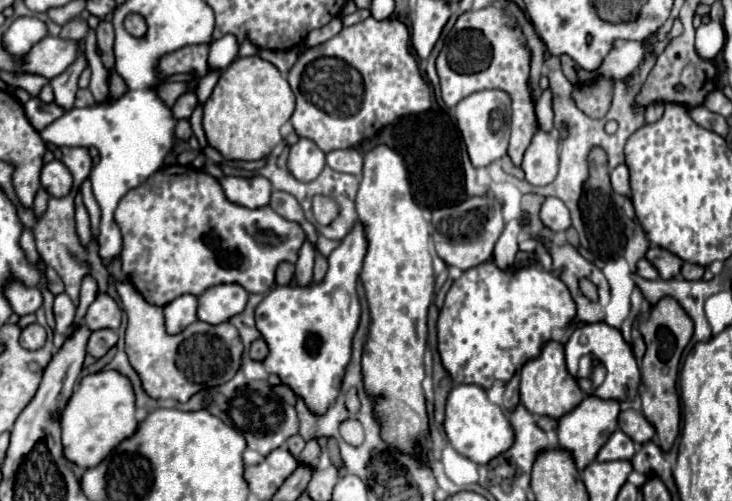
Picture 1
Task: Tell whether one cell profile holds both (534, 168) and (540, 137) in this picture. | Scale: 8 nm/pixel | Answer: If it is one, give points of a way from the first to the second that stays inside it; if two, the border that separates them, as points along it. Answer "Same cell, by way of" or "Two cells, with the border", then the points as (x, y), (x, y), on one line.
Same cell, by way of (541, 170)

